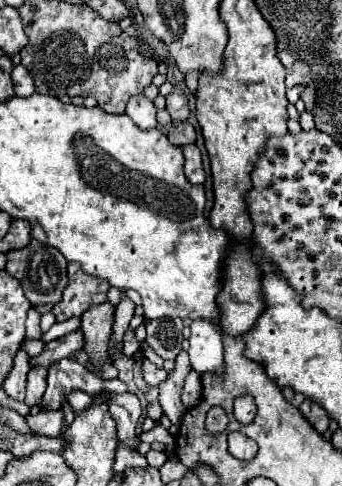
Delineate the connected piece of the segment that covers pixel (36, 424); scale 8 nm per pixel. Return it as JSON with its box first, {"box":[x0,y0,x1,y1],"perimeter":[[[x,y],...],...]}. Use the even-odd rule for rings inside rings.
{"box":[26,411,62,437],"perimeter":[[[40,411],[40,413],[32,413],[26,417],[26,423],[30,425],[30,429],[34,429],[36,435],[48,435],[48,437],[56,437],[62,431],[62,411]]]}

